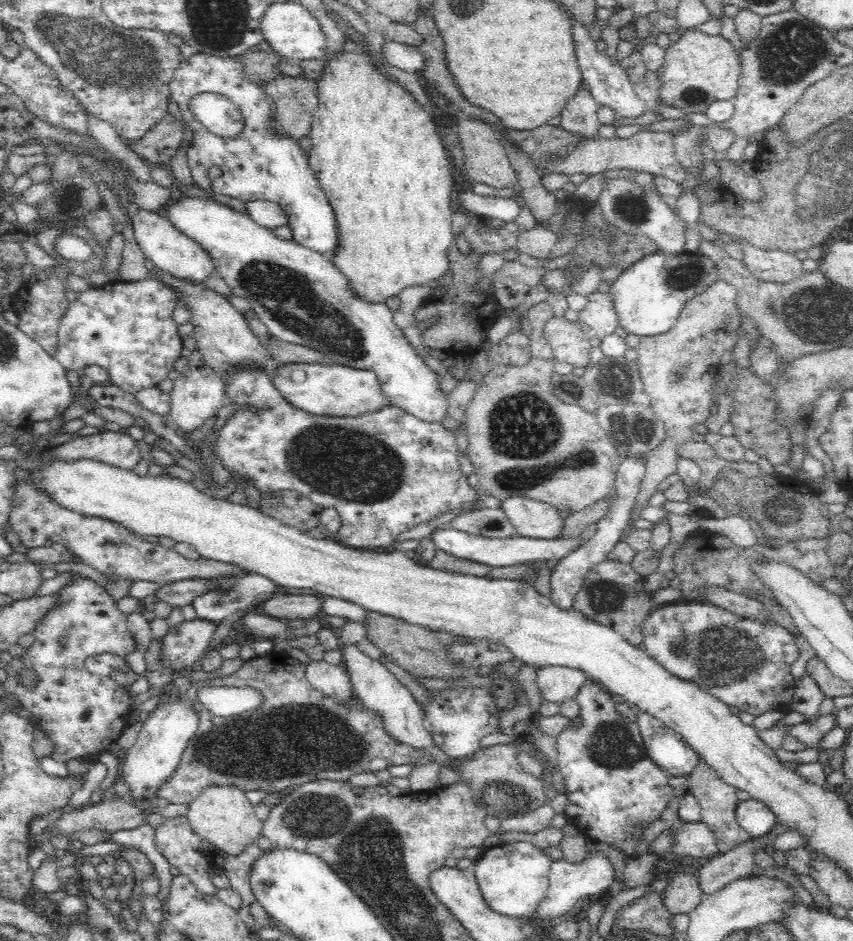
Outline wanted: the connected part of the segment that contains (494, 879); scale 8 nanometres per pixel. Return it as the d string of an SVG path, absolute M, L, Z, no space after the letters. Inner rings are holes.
M527 841L494 845L472 865L480 894L488 908L510 918L529 917L544 900L549 887L549 860L546 853Z

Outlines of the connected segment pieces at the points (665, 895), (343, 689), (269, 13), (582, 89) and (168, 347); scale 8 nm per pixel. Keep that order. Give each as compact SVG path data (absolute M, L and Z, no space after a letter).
M678 873L667 881L661 892L661 901L666 912L672 915L687 914L698 906L703 896L695 875Z
M312 659L305 668L306 679L314 689L341 702L352 700L353 685L342 666L328 663L324 659Z
M300 1L276 2L264 12L261 22L262 35L272 45L274 51L291 62L301 62L310 58L321 58L327 53L326 33L318 18L306 9Z
M583 81L572 98L566 102L560 114L560 127L584 135L584 138L596 138L601 125L597 117L598 108L598 101L592 95L589 84Z
M150 278L138 282L114 281L81 292L75 301L68 304L68 310L59 320L59 342L54 357L67 373L72 370L78 372L80 368L97 364L107 372L112 385L133 395L144 388L158 387L175 370L176 361L182 358L183 338L179 334L180 325L176 323L172 313L176 303L176 293L169 286Z

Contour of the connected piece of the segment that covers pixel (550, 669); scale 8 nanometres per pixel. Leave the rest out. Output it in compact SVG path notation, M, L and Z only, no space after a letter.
M545 666L537 670L537 683L543 698L554 703L575 699L587 681L582 670L572 667Z

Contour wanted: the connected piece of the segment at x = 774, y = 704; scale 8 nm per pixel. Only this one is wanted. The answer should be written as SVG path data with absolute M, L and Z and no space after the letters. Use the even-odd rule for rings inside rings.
M692 601L691 604L669 603L653 608L646 617L640 645L668 673L692 682L701 690L728 704L728 707L734 706L741 712L758 717L770 710L777 711L784 704L790 704L794 698L795 680L790 669L798 660L800 650L795 635L775 623L774 619L770 624L761 624L749 618L740 618L721 606L703 601Z

